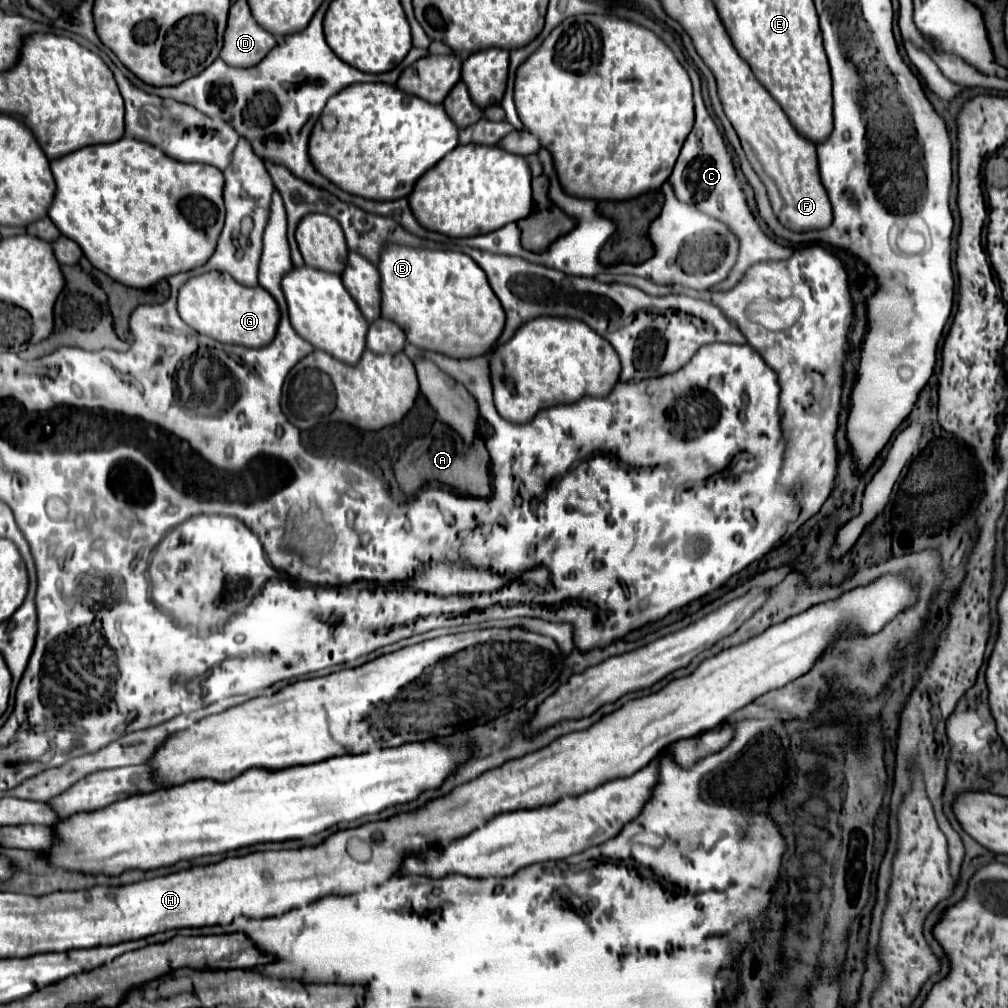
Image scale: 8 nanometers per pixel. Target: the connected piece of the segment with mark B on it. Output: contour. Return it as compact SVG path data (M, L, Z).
M387 246L379 262L381 274L381 316L395 322L407 336L407 342L415 348L439 352L449 358L475 358L485 356L497 342L505 328L505 312L499 298L493 294L485 272L463 252L451 250L427 250L427 248L405 248Z

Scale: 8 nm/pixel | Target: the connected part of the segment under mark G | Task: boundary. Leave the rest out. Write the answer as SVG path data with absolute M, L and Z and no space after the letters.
M207 272L189 278L179 290L179 316L199 334L205 334L223 344L241 344L247 348L267 346L279 326L279 306L275 298L261 286L247 288L235 282L227 272Z

